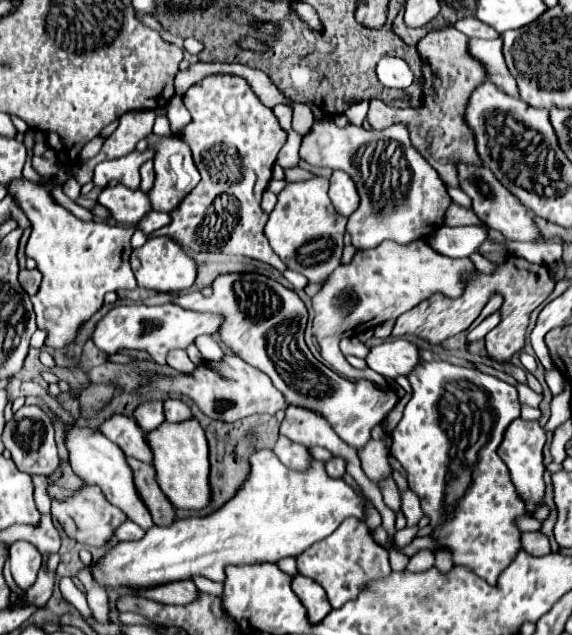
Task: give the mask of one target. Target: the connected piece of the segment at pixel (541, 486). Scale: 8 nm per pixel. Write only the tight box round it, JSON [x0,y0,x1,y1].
[499,417,547,517]

